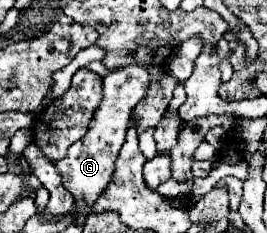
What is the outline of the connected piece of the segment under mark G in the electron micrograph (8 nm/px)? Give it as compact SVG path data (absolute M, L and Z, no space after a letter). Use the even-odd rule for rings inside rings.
M134 62L132 66L110 72L104 78L104 98L92 118L90 130L82 140L70 146L68 156L64 160L52 162L62 176L64 188L74 196L76 202L84 202L86 206L92 206L92 202L96 202L100 194L106 190L108 182L112 180L112 170L116 166L120 146L124 144L132 110L136 102L144 98L144 90L148 90L148 70L144 70L144 66L136 66Z

